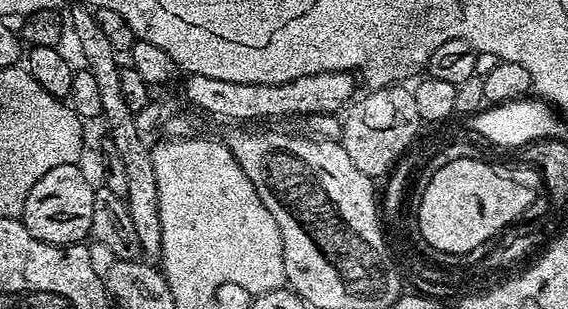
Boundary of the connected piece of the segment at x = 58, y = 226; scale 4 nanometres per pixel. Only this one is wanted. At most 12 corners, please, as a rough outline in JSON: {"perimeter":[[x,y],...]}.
{"perimeter":[[71,162],[27,192],[31,236],[72,246],[92,235],[97,190]]}

